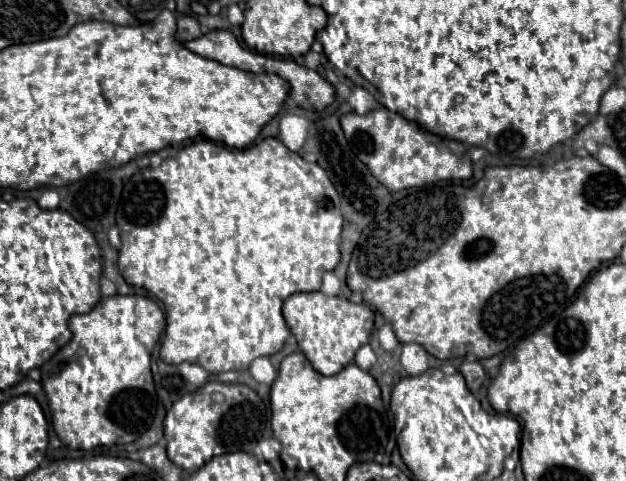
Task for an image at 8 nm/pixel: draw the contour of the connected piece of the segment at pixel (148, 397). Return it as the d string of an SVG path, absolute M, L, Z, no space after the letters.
M114 295L104 297L90 313L72 315L70 331L74 333L68 347L44 363L42 369L42 389L48 397L52 425L58 439L72 449L94 449L100 445L132 443L152 425L156 415L156 389L150 371L150 355L154 345L164 331L164 313L148 297L142 295Z

